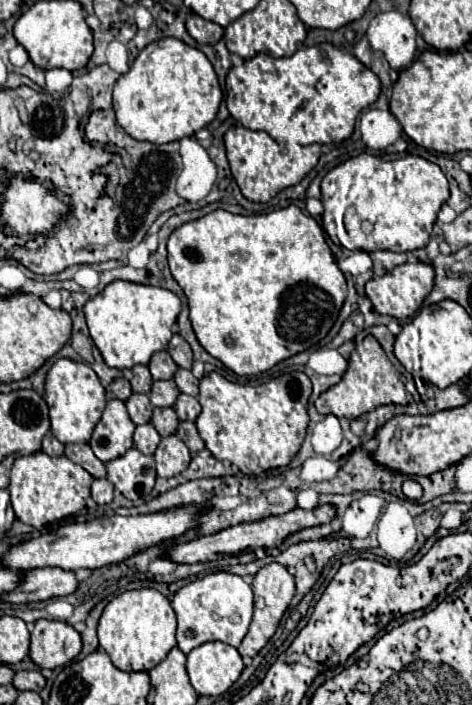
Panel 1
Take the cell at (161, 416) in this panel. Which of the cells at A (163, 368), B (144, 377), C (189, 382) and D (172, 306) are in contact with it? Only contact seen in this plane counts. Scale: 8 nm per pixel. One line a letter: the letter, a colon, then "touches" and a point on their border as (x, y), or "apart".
A: apart
B: apart
C: apart
D: apart

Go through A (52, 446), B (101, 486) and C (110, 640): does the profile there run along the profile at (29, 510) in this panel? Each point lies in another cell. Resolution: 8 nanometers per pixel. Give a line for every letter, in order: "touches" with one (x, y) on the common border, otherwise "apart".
A: touches (51, 455)
B: touches (90, 487)
C: apart

